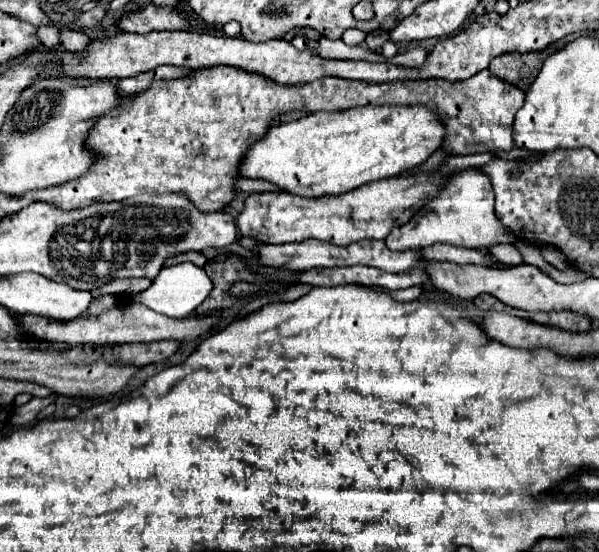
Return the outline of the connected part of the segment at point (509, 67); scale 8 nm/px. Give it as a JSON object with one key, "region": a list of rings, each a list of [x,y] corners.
{"region":[[[569,38],[559,40],[545,50],[531,52],[531,54],[501,54],[491,60],[489,70],[493,76],[497,76],[509,84],[515,84],[521,90],[529,90],[541,70],[541,64],[545,62],[545,58],[551,56],[553,52],[557,52],[559,48],[563,48],[567,42],[569,42]]]}

